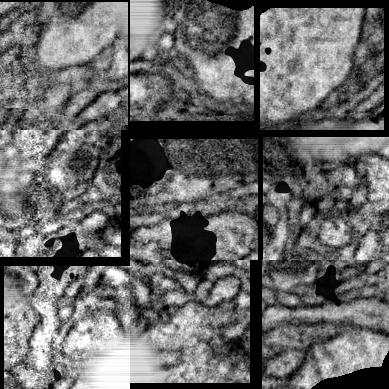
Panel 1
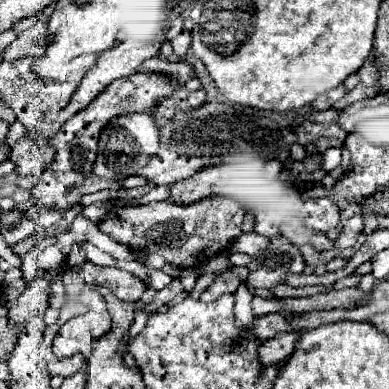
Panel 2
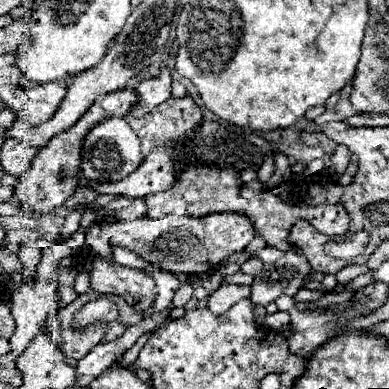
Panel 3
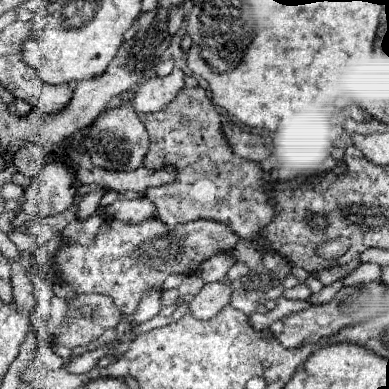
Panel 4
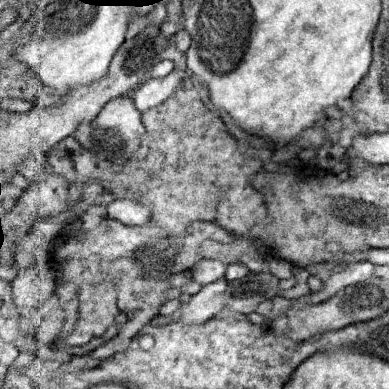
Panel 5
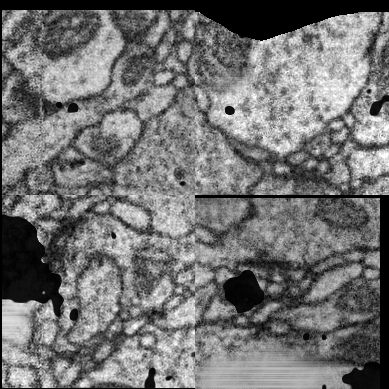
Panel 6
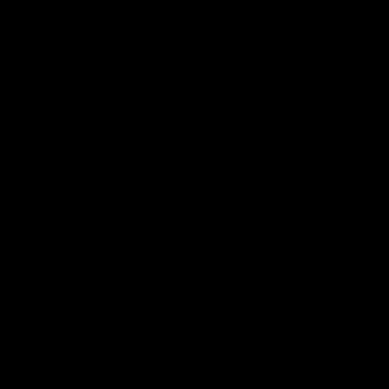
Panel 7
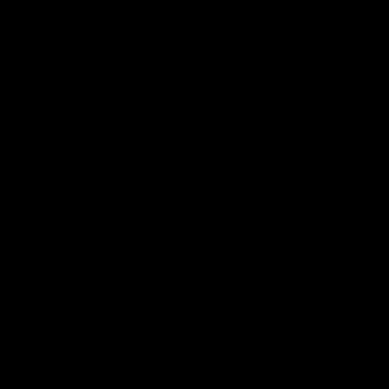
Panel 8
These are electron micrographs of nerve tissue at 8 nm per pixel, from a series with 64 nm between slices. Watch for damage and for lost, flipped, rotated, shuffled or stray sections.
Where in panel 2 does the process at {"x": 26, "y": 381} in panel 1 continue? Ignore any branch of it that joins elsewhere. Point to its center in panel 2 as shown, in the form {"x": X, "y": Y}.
{"x": 0, "y": 371}

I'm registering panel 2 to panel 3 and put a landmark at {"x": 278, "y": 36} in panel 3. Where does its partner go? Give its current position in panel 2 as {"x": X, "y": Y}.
{"x": 291, "y": 22}

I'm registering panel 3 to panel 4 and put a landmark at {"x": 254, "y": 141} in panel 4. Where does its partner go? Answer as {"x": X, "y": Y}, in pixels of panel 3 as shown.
{"x": 241, "y": 144}

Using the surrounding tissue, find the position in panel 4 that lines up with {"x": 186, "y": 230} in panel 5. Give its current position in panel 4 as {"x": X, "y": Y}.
{"x": 186, "y": 230}

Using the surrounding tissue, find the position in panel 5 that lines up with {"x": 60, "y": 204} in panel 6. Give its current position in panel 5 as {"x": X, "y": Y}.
{"x": 58, "y": 205}

